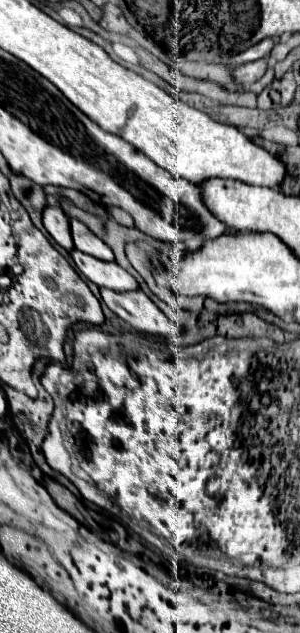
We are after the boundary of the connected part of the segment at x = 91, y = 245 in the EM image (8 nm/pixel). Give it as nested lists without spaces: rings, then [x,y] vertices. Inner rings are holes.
[[[71,219],[71,235],[75,241],[75,249],[87,255],[93,255],[101,261],[115,261],[113,251],[93,231],[89,231],[89,227],[85,227],[81,221]]]

